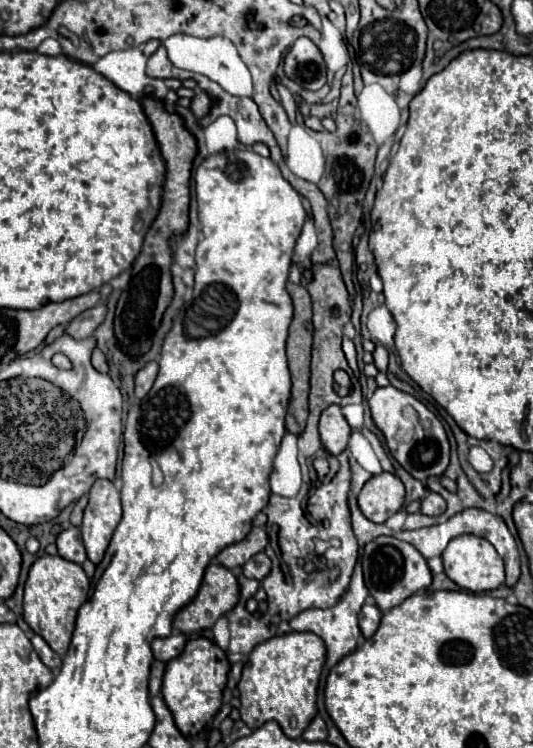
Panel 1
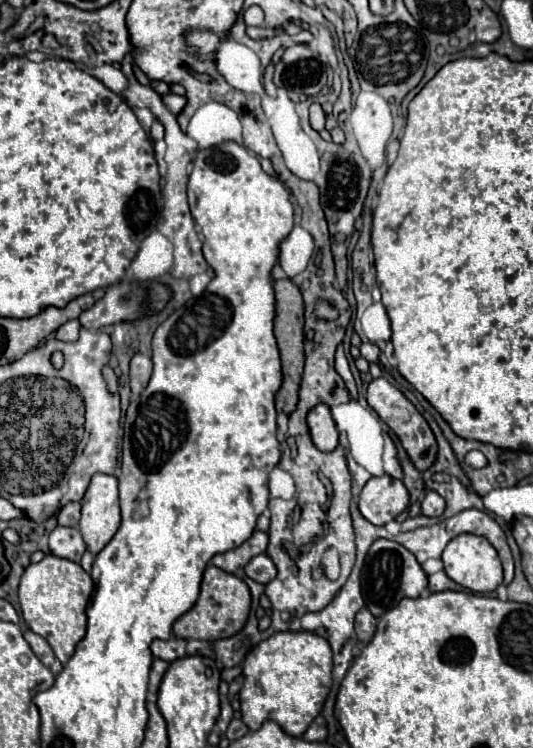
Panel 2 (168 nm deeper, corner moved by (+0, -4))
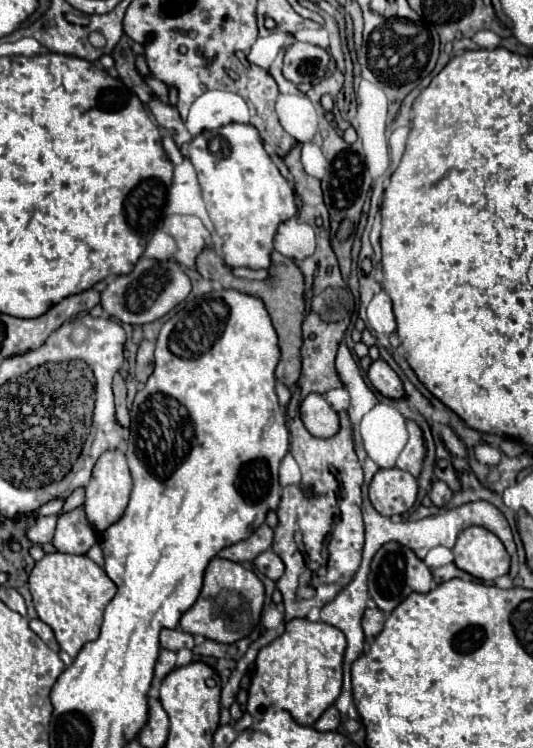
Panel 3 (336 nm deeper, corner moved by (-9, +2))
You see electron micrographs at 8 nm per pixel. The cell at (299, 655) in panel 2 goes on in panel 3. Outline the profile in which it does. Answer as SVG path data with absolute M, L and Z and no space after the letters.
M306 618L286 622L284 634L258 650L248 690L248 714L262 718L272 706L276 710L288 710L298 724L314 726L320 714L334 704L342 690L344 650L344 632L326 622L310 622Z

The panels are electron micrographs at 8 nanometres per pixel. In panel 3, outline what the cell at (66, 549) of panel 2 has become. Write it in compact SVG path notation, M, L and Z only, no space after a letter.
M82 506L58 516L58 524L52 540L58 552L86 554L90 546L96 542L98 542L98 534L86 520L86 512Z

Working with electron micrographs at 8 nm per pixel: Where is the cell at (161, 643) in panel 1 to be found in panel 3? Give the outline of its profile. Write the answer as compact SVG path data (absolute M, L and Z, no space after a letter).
M164 628L160 632L160 644L162 644L162 648L172 650L172 652L178 652L182 648L190 648L192 650L194 648L194 638L192 638L192 634L182 632L180 628L174 628L174 630Z

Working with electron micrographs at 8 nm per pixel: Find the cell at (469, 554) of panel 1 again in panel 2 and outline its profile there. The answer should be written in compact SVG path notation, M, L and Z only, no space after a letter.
M459 534L443 550L443 562L445 562L445 574L471 592L487 594L487 592L493 592L503 582L501 560L487 538L481 538L475 534Z

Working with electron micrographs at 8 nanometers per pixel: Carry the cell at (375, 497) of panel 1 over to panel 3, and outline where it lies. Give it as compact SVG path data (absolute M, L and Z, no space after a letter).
M400 468L378 470L370 482L370 502L382 516L408 512L417 496L417 479Z

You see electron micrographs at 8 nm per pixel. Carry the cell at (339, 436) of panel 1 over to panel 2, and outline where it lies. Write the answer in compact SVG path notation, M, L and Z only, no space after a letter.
M319 404L315 406L309 416L309 432L311 432L311 440L313 444L321 450L321 452L333 452L339 444L339 432L335 426L335 420L331 416L331 410L327 404Z

